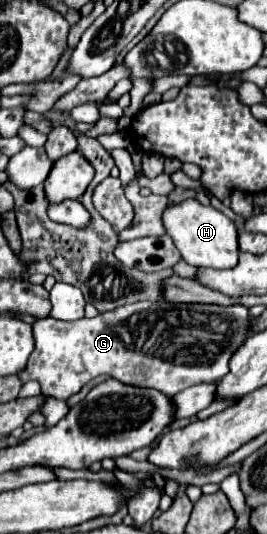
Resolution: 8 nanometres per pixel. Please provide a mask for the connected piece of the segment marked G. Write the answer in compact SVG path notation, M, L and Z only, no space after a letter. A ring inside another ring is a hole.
M134 302L120 306L112 312L98 314L96 318L82 318L76 322L60 322L54 318L38 320L32 330L36 338L34 352L26 368L18 372L22 382L38 380L44 396L68 400L80 392L96 376L110 376L138 388L154 388L164 396L174 396L182 388L194 384L214 384L228 372L228 360L236 348L248 338L250 318L248 308L220 308L210 304L172 304L172 302Z

